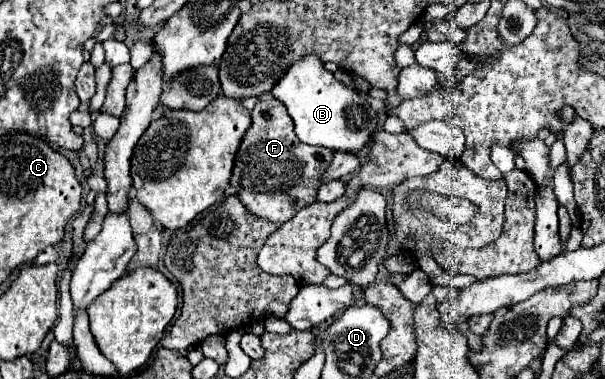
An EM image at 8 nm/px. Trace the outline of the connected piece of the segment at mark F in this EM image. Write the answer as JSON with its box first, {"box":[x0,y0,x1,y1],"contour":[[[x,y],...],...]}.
{"box":[232,94,332,222],"contour":[[[264,94],[256,108],[252,110],[252,124],[246,130],[246,136],[242,138],[236,158],[234,158],[234,170],[232,170],[232,186],[236,188],[238,198],[242,204],[254,212],[256,216],[274,220],[274,222],[286,222],[290,220],[300,208],[308,206],[310,202],[316,200],[316,190],[318,190],[318,176],[322,176],[322,170],[328,168],[332,154],[328,148],[318,148],[318,146],[308,146],[302,144],[294,136],[294,124],[290,120],[290,114],[286,112],[286,106],[278,102],[274,96]]]}

